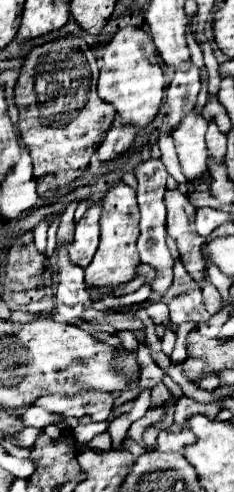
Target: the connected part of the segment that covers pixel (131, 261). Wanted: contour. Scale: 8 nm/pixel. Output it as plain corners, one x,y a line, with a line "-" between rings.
118,183
104,195
104,209
100,217
100,245
86,269
86,283
88,285
122,285
134,279
136,265
140,263
136,251
138,239
138,205
136,205
136,191
126,183

